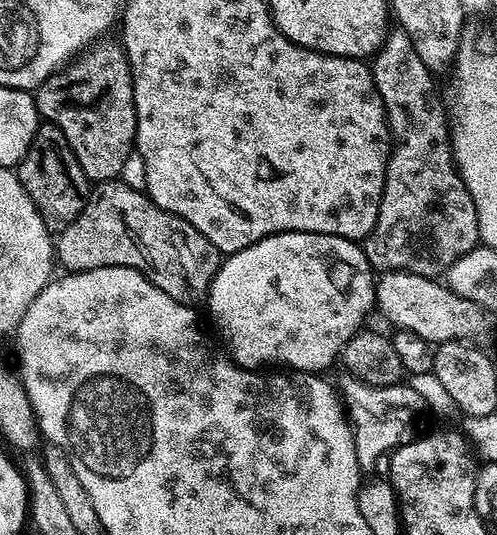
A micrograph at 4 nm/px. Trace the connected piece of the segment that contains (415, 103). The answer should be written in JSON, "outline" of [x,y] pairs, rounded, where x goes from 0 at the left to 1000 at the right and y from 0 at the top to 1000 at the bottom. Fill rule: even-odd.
{"outline":[[[805,52],[787,54],[777,79],[748,108],[757,172],[777,204],[777,230],[785,236],[789,279],[777,308],[777,350],[765,374],[761,409],[744,439],[732,447],[736,482],[761,508],[795,503],[793,482],[825,501],[845,501],[859,516],[879,514],[889,482],[911,486],[934,479],[964,458],[962,406],[958,381],[924,329],[913,307],[913,290],[905,271],[905,232],[901,206],[881,185],[881,168],[873,163],[875,140],[857,125],[853,112],[837,105],[829,75]]]}

